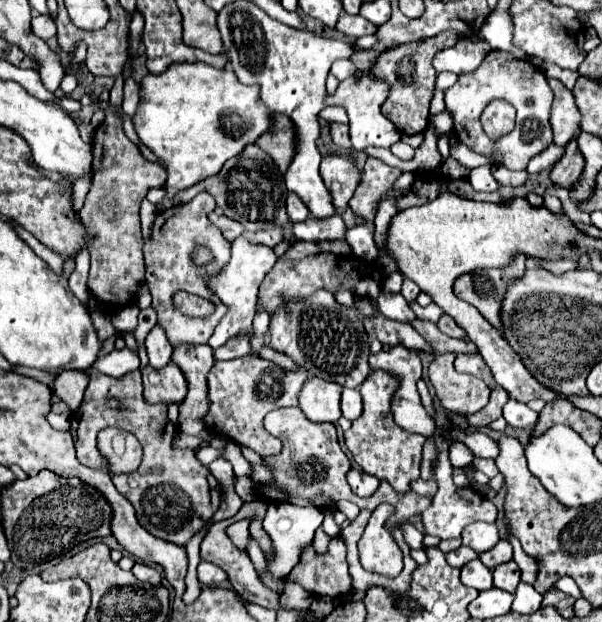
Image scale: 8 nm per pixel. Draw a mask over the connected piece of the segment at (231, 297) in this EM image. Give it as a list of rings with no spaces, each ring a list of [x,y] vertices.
[[[239,237],[231,243],[231,259],[229,263],[217,273],[217,275],[211,275],[207,279],[207,287],[221,299],[221,303],[227,307],[227,313],[225,317],[217,323],[215,327],[215,333],[211,335],[209,339],[209,345],[213,349],[221,347],[227,339],[247,331],[253,323],[253,315],[255,315],[255,307],[257,307],[257,289],[263,281],[263,277],[271,271],[271,267],[275,265],[277,261],[277,255],[273,253],[271,247],[265,247],[265,245],[253,245],[253,243],[247,243],[245,237]]]

